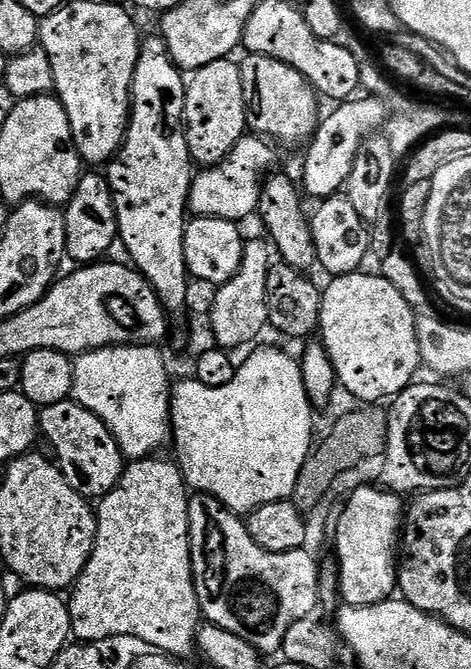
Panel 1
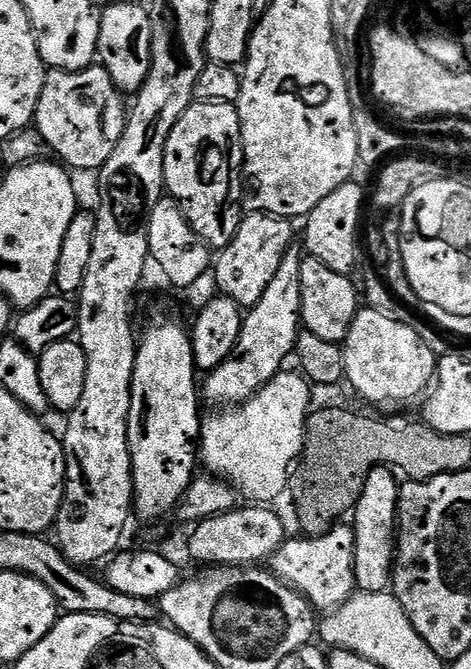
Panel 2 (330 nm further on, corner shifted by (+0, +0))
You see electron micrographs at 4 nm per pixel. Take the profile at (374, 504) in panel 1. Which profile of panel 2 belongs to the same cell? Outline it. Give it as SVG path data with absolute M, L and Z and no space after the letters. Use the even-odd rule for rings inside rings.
M376 467L365 478L360 500L354 509L356 524L356 549L354 550L354 574L356 586L361 592L386 592L392 583L392 570L396 558L396 511L400 501L400 484L397 473L389 467Z

